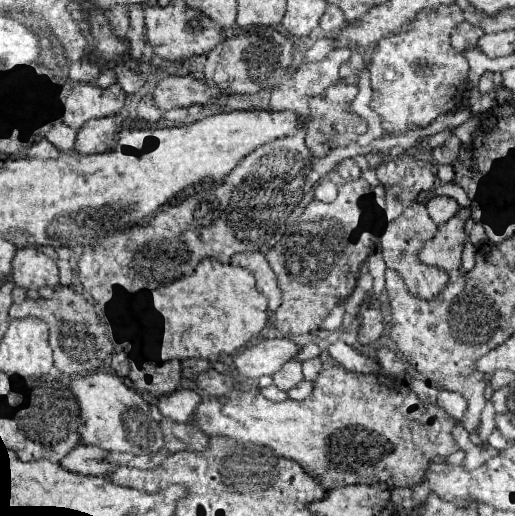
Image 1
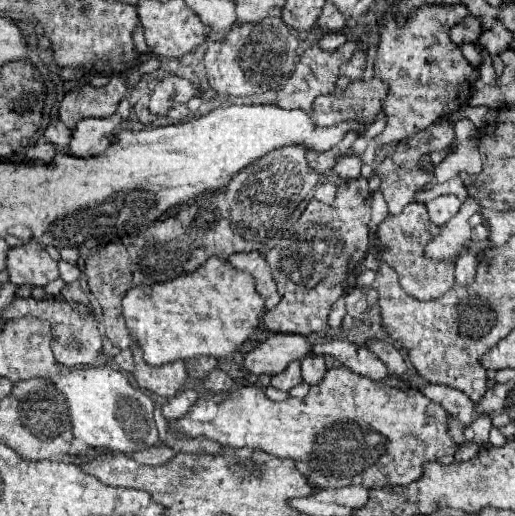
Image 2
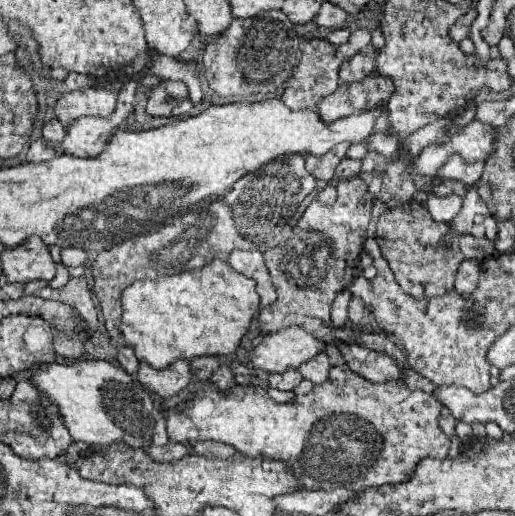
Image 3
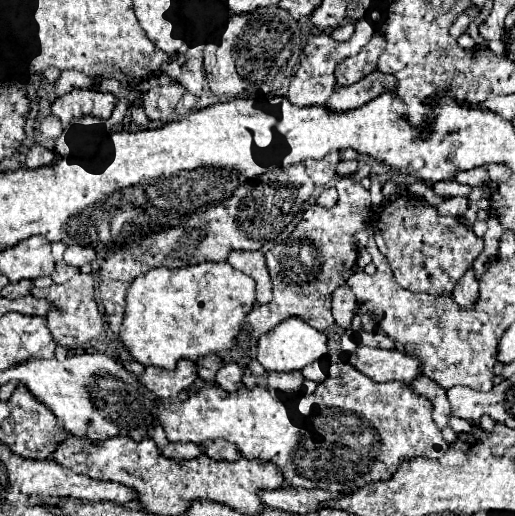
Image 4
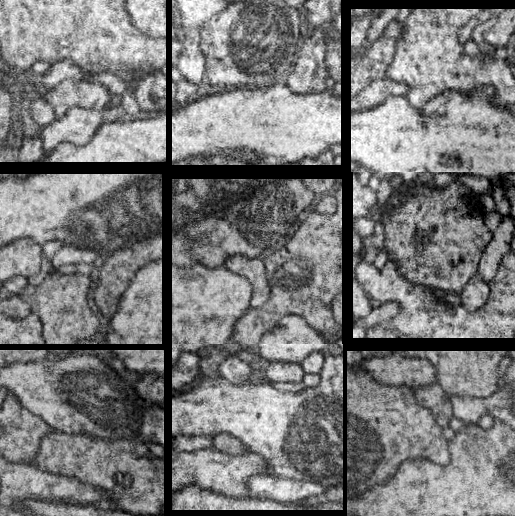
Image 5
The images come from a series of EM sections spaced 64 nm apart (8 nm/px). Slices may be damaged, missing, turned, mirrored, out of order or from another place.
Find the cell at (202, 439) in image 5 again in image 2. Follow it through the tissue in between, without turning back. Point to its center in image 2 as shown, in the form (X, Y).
(153, 456)

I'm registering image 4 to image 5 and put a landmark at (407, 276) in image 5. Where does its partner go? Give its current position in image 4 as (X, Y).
(398, 282)

